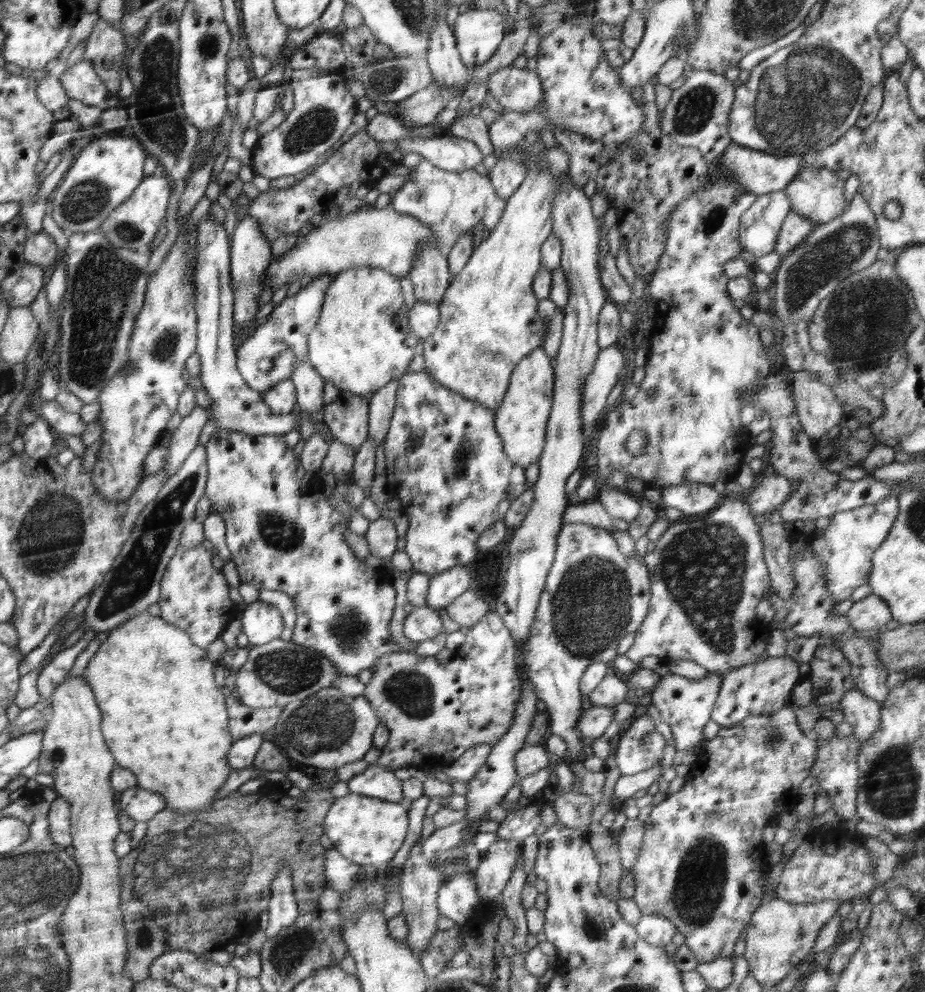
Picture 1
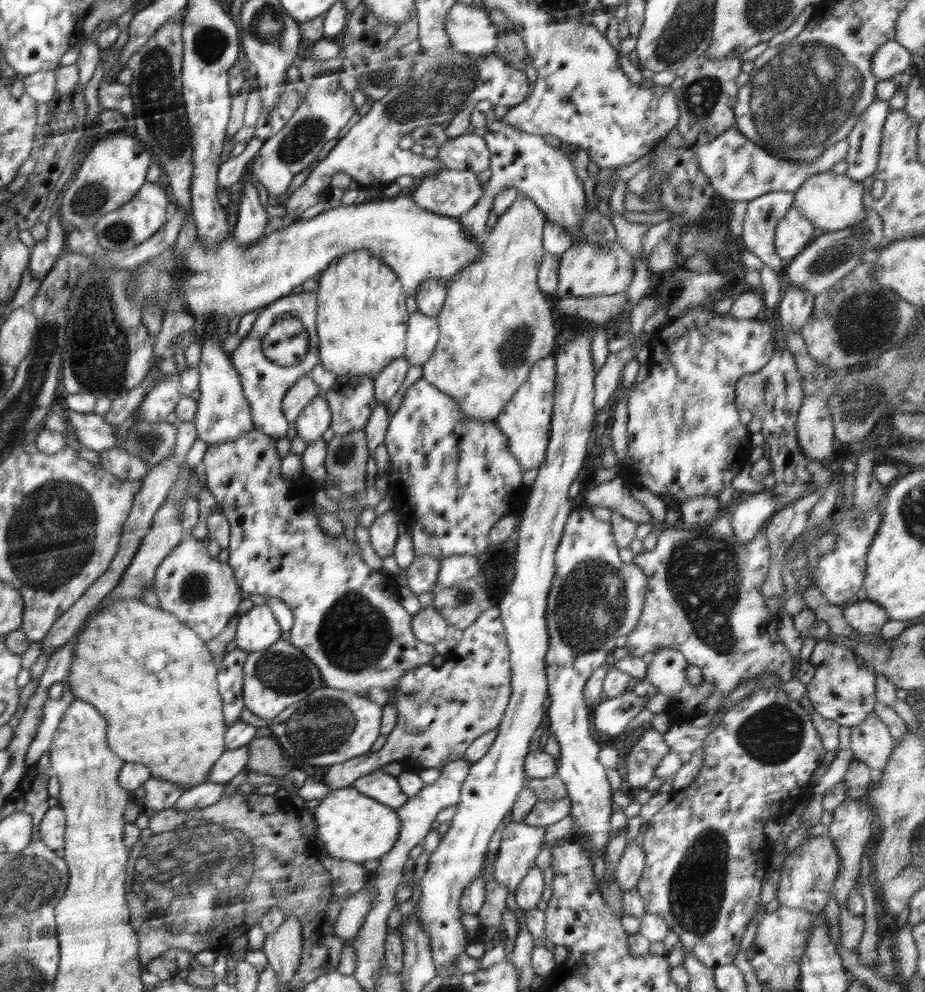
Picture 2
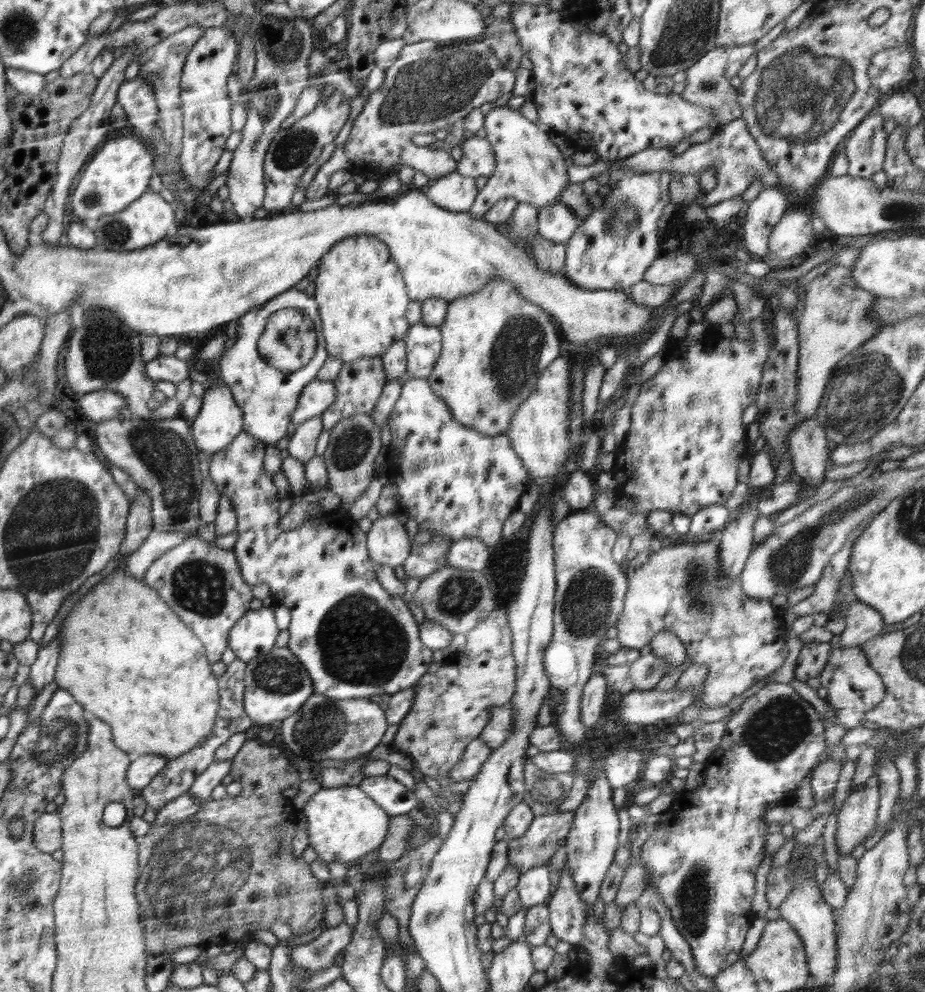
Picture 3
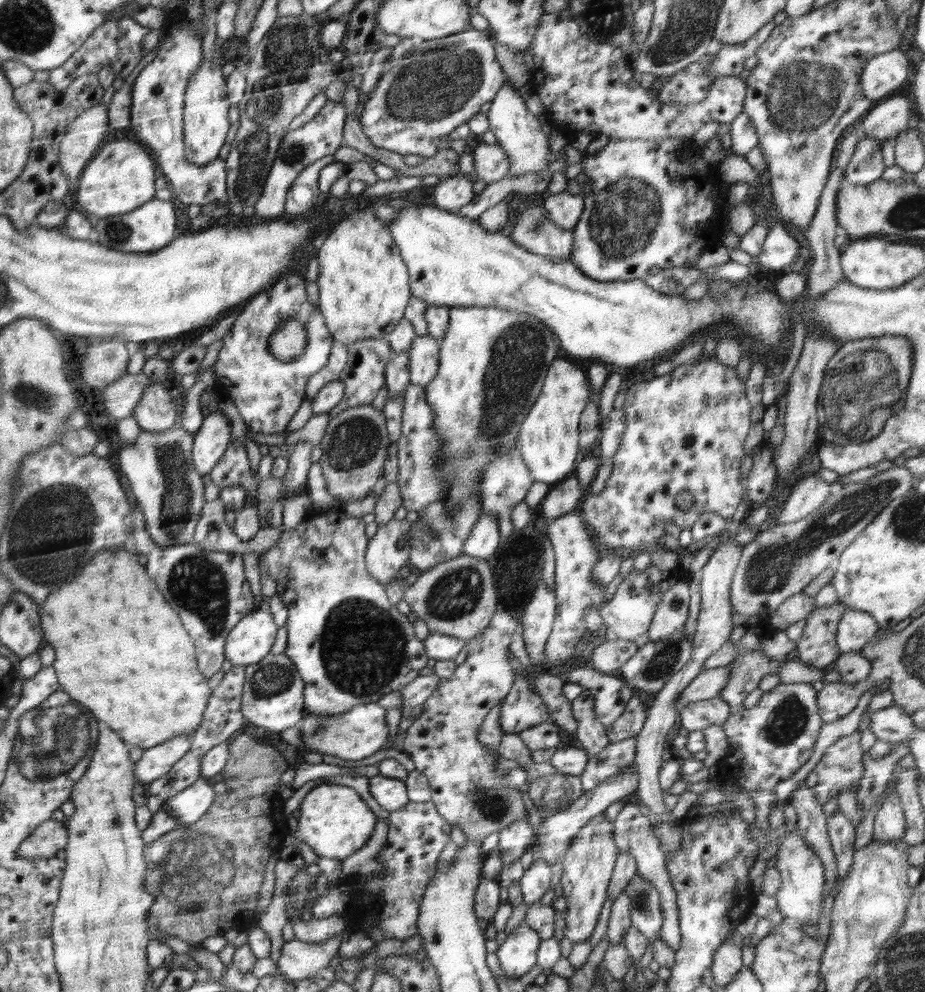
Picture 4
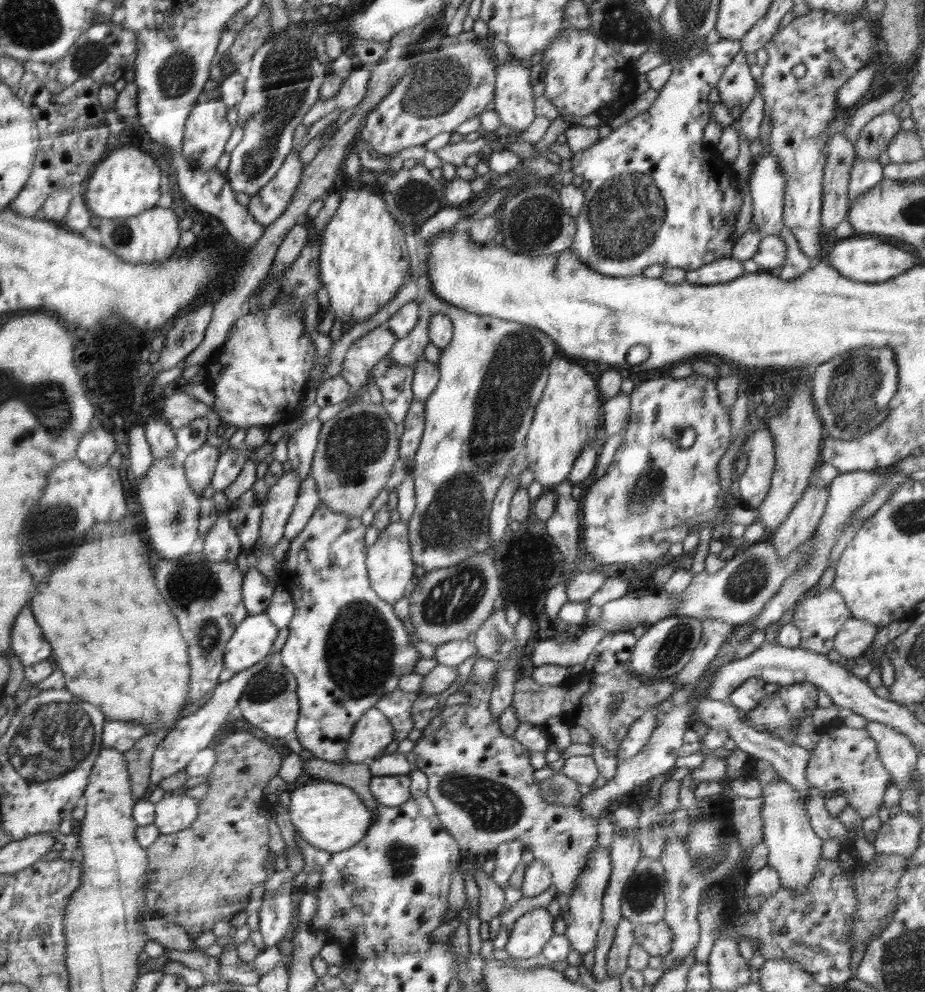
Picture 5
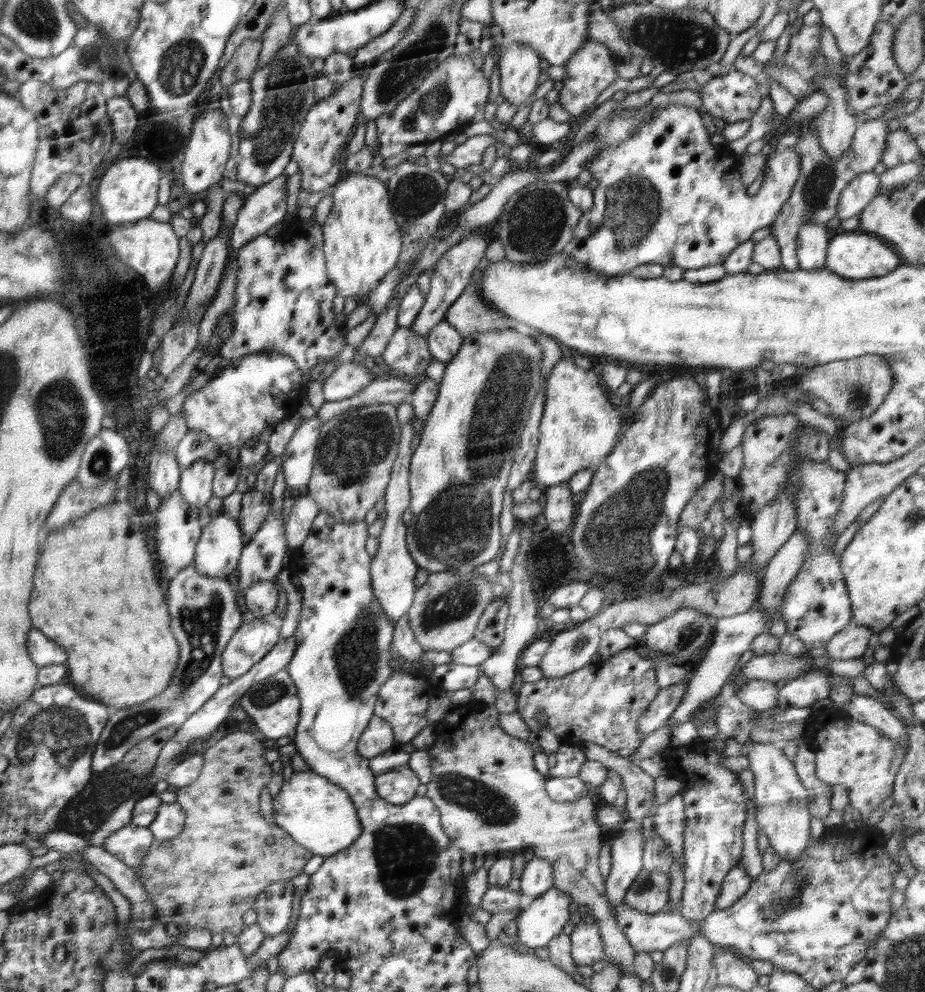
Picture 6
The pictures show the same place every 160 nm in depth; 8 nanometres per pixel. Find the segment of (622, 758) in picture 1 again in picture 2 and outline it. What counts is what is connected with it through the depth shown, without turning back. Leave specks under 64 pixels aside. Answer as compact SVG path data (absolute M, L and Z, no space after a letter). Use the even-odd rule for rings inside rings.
M646 728L626 755L625 766L622 768L625 784L632 788L650 782L655 768L669 751L662 732Z

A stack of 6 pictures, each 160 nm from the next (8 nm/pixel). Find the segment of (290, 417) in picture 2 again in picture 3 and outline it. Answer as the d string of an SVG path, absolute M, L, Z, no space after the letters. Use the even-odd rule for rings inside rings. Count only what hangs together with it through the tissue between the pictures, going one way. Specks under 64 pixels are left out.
M314 379L300 393L298 404L291 416L294 425L321 414L335 401L336 389L333 381Z

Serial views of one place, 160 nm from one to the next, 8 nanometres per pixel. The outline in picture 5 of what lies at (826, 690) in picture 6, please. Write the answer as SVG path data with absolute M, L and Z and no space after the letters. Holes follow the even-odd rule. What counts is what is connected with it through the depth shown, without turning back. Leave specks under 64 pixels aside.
M809 683L792 684L786 687L778 687L773 694L764 695L762 700L752 709L743 712L745 718L753 724L756 730L772 732L789 744L794 743L794 736L798 732L801 720L814 710L817 705L819 688Z

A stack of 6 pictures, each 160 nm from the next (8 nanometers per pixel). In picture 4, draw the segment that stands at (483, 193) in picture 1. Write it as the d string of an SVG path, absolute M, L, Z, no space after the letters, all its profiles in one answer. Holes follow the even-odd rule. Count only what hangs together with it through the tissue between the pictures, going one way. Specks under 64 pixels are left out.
M452 175L441 178L434 188L435 206L444 211L456 212L466 207L474 198L474 178L466 175Z

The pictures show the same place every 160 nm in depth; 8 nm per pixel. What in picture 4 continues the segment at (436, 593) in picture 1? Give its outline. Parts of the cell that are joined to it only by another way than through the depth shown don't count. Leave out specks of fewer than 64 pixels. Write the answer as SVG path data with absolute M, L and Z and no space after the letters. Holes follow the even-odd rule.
M484 514L472 527L468 540L464 542L462 555L480 559L488 559L500 544L500 530L498 530L497 516Z

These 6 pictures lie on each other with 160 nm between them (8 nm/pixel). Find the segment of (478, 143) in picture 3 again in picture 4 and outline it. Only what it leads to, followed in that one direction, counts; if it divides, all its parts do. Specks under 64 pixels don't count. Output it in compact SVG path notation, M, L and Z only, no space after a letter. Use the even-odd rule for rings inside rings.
M480 144L472 151L474 172L469 175L475 180L484 180L487 183L503 182L508 179L508 155L500 145Z

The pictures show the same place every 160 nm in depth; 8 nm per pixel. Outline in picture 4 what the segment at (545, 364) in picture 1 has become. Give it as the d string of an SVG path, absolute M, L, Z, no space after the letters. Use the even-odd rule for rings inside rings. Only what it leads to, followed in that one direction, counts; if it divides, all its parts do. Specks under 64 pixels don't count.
M562 357L550 363L541 393L528 411L517 438L516 449L535 481L553 486L574 473L580 458L580 417L587 402L594 398L585 368L580 369Z

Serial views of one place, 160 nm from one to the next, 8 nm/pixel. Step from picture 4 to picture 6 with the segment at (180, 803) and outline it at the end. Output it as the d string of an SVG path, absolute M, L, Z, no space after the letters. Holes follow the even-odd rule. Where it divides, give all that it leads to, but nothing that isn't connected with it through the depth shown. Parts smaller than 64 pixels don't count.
M161 803L156 818L147 826L156 841L164 842L183 831L186 816L178 803Z

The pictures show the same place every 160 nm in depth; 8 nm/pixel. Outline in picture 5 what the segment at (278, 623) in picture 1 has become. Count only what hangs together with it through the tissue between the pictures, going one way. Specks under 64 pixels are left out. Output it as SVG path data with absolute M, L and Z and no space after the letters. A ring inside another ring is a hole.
M265 613L249 615L226 643L223 666L234 673L252 668L271 654L278 631Z

